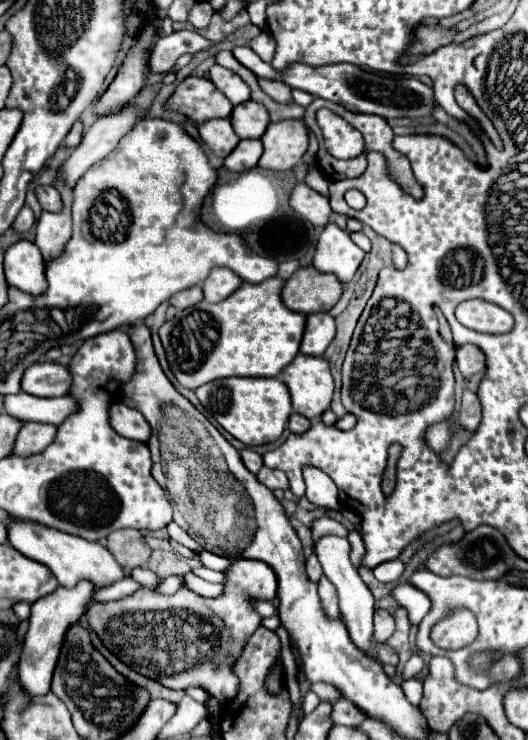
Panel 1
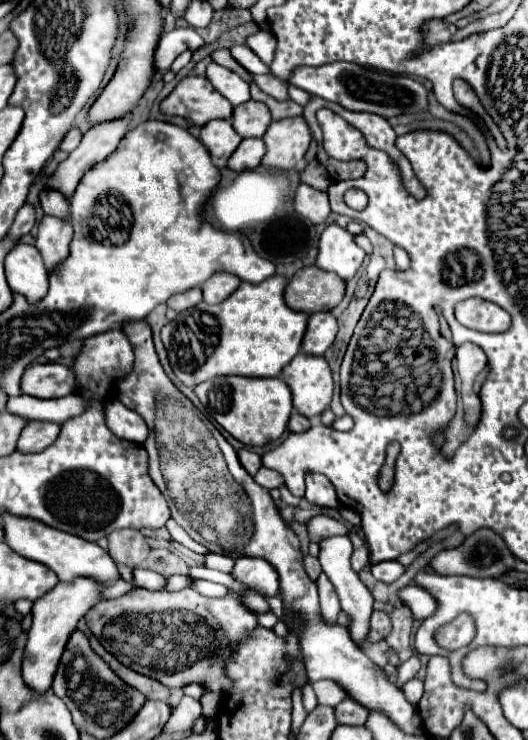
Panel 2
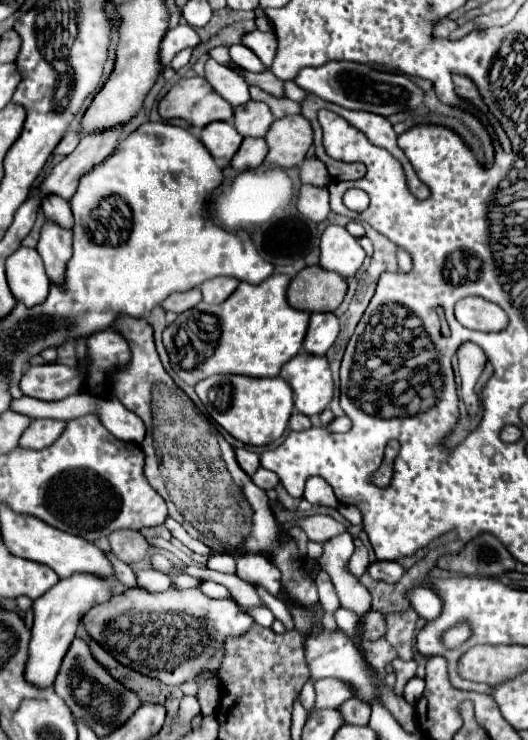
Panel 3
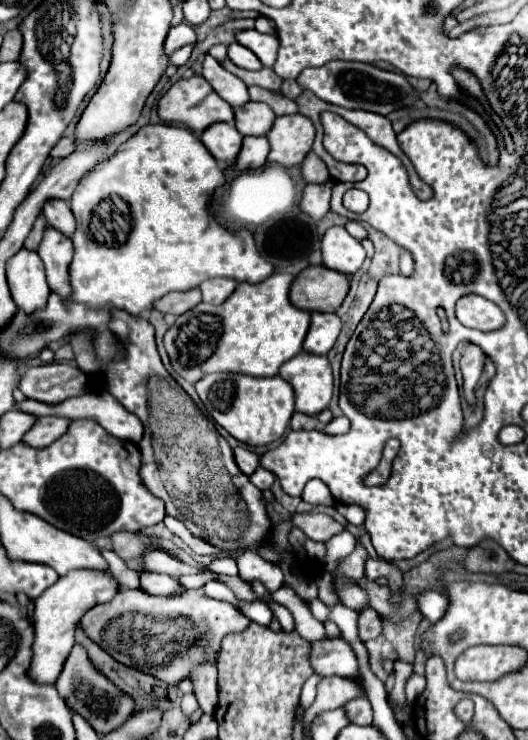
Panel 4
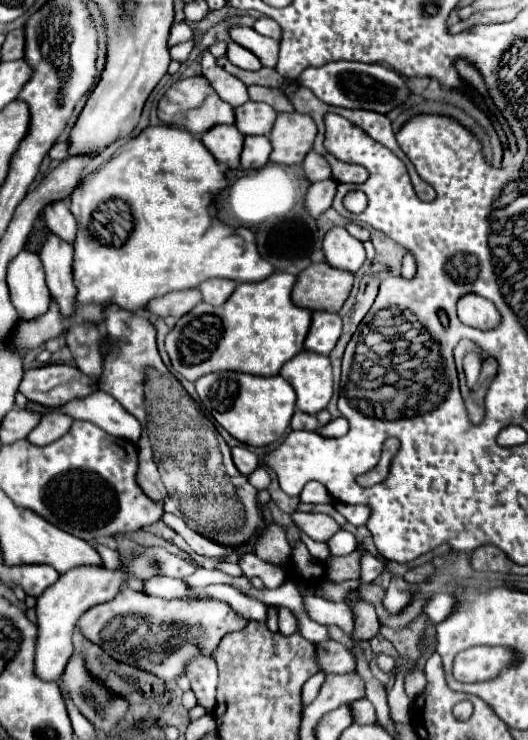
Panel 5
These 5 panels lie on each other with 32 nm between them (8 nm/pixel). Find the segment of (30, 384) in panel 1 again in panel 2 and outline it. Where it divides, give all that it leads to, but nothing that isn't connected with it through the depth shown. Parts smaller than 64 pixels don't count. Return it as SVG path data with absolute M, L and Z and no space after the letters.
M32 364L24 372L20 388L34 398L62 398L76 392L76 374L64 364Z

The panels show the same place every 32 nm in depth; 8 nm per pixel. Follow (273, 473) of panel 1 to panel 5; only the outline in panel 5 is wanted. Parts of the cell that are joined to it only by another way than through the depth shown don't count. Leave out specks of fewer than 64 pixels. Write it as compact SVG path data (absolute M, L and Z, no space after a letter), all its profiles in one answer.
M256 468L256 472L252 472L248 476L248 482L256 488L256 490L264 490L268 484L270 484L270 476L264 468Z

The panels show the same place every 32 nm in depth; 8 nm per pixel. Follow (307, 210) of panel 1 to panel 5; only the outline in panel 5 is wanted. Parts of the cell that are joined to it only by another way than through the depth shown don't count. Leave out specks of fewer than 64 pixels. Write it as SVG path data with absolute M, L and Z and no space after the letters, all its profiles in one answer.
M328 178L328 180L322 180L322 182L314 182L314 184L308 188L306 208L308 208L308 212L310 212L314 218L320 216L322 212L326 212L326 210L332 206L336 188L338 188L338 180L336 180L336 178Z

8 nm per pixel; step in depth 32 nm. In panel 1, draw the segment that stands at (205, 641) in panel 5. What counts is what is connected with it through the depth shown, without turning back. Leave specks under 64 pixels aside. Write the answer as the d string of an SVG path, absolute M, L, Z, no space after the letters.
M244 558L234 560L226 576L228 576L228 582L224 584L224 594L218 598L204 598L188 588L180 588L172 596L156 594L148 588L140 588L132 596L126 596L124 600L92 604L86 612L86 618L88 618L90 628L102 640L102 644L132 670L148 678L154 678L162 686L174 688L174 690L186 690L188 686L200 686L210 696L218 698L220 704L226 704L236 696L236 690L238 690L238 680L232 674L232 662L240 656L248 636L252 636L254 630L260 626L260 614L254 610L250 600L252 598L272 600L278 590L276 574L262 560L260 562L244 560Z

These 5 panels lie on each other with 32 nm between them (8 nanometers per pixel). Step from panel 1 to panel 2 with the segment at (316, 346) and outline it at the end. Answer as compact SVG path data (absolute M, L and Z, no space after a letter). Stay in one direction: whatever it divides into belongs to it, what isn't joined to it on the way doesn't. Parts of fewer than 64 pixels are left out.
M330 312L310 314L302 350L312 356L324 356L324 352L332 346L336 332L338 332L338 324Z

